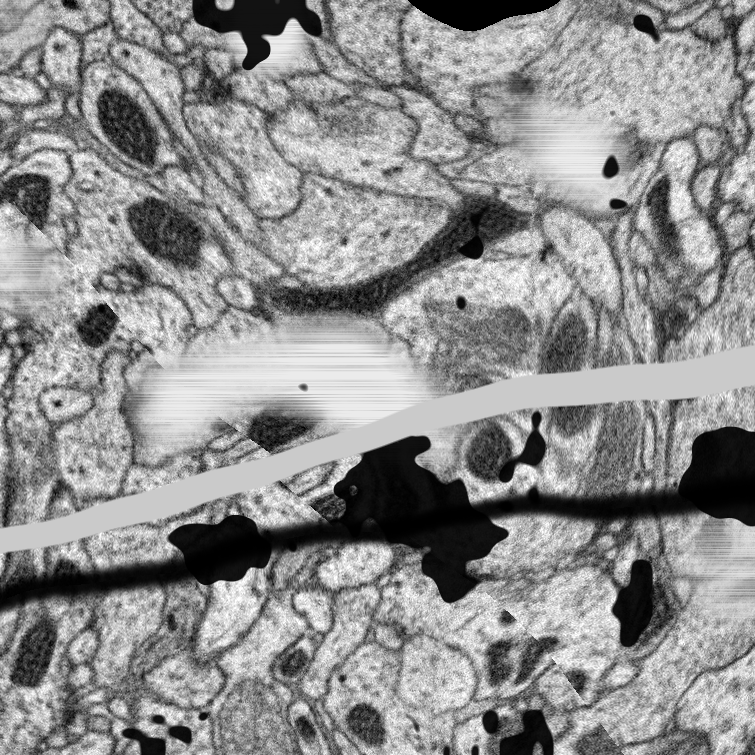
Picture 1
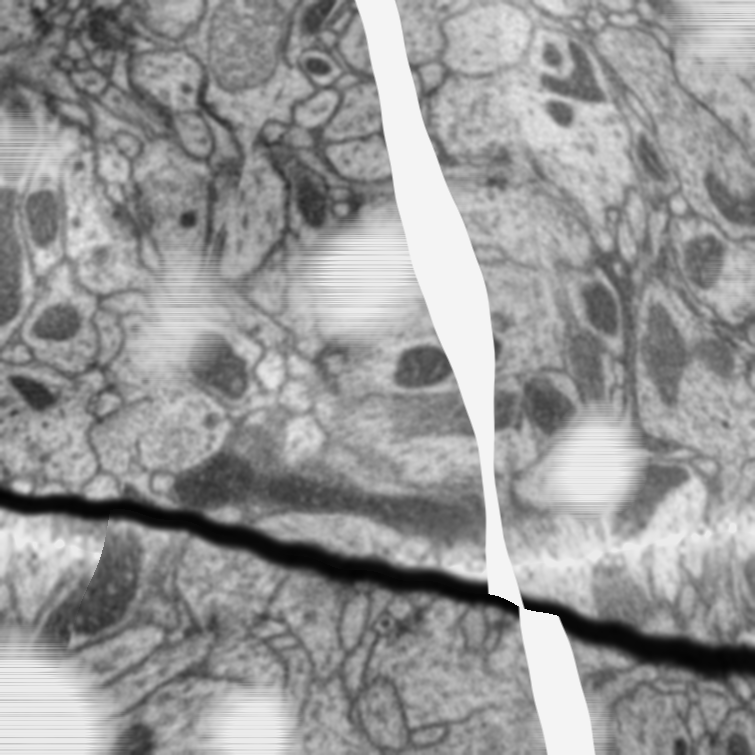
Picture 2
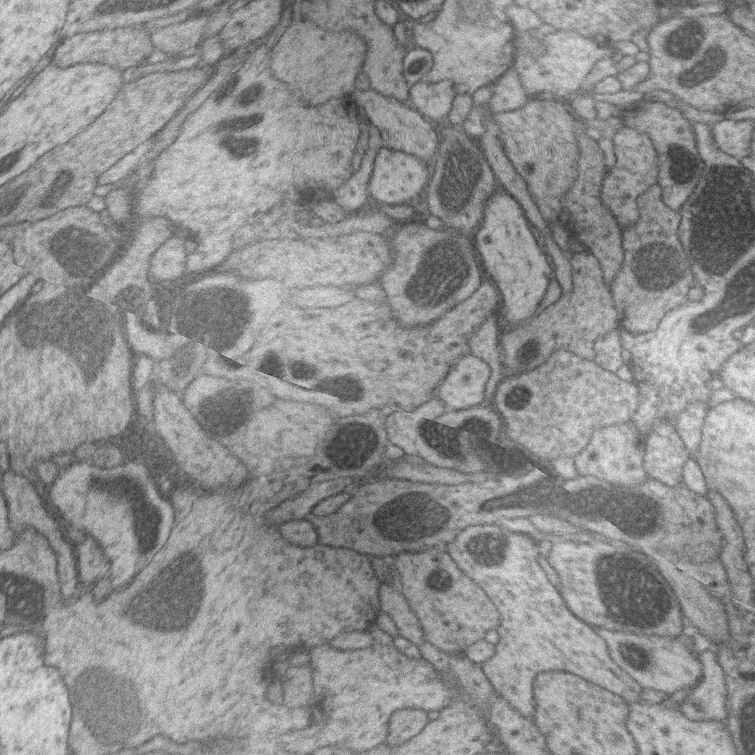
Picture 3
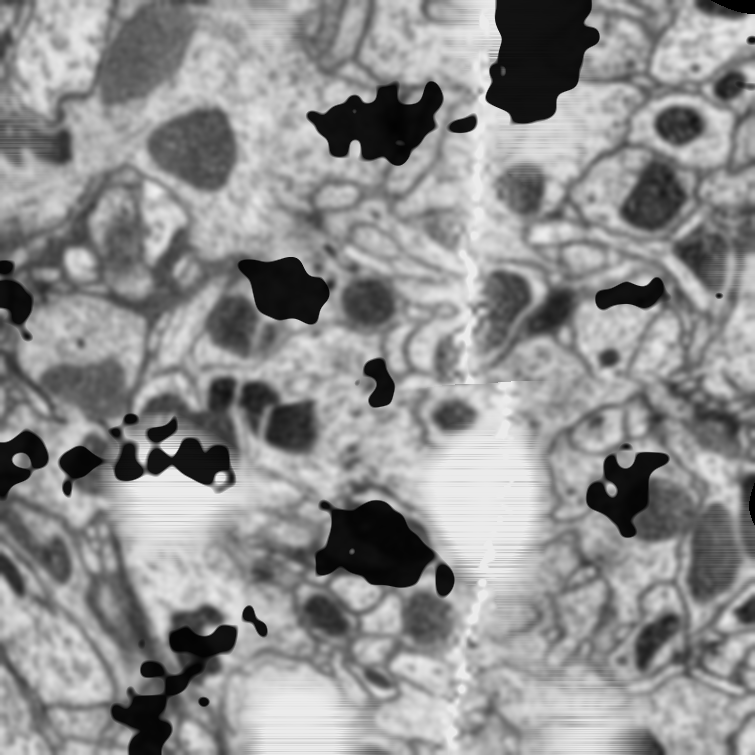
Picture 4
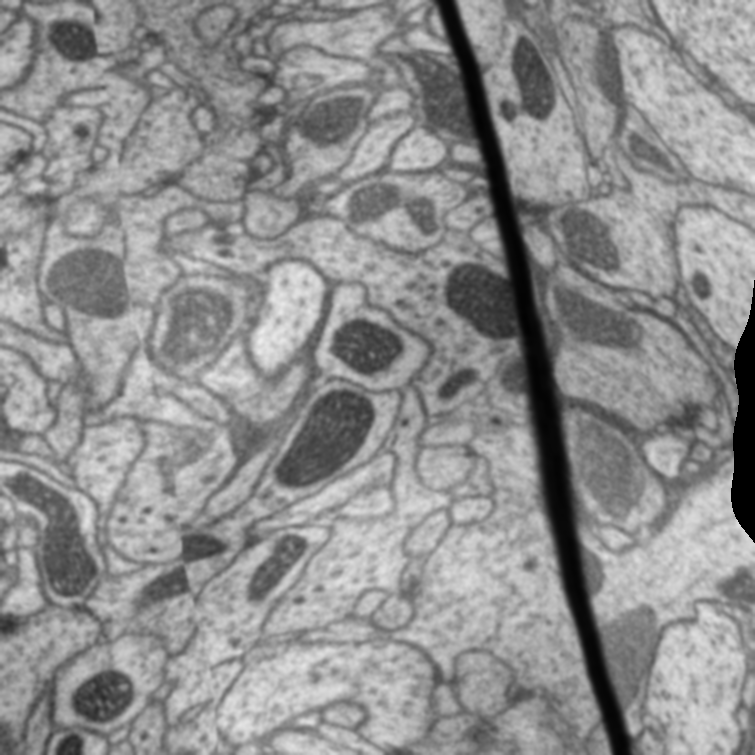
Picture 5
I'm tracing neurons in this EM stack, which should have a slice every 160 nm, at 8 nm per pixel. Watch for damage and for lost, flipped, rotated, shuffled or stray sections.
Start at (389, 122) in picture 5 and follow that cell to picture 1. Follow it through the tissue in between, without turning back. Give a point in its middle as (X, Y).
(353, 611)

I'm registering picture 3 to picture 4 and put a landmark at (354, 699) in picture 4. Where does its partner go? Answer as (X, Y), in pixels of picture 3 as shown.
(391, 47)

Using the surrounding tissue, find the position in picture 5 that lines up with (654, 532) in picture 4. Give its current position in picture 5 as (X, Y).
(86, 257)

